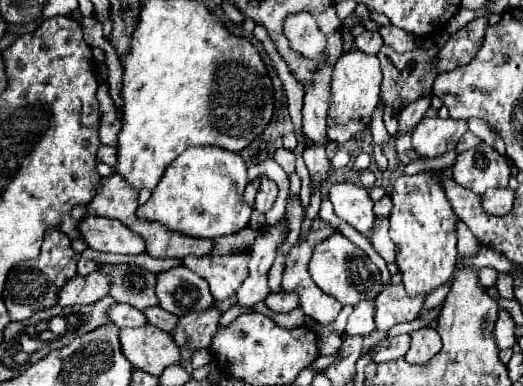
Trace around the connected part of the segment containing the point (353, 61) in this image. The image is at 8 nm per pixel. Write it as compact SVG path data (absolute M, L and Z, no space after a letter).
M358 49L344 53L332 73L332 103L328 109L328 139L336 143L350 141L358 133L366 131L372 113L378 105L378 93L382 83L382 71L376 55L364 55Z

